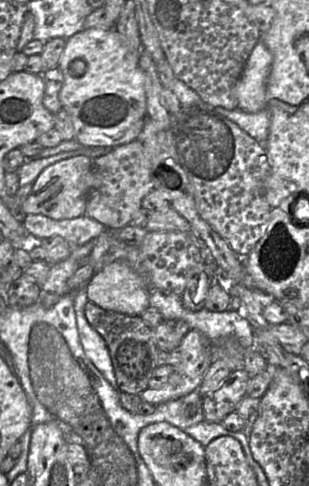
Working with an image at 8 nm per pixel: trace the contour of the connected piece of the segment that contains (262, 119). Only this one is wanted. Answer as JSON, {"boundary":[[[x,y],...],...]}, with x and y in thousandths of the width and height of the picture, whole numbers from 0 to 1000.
{"boundary":[[[696,222],[706,233],[764,253],[841,296],[861,294],[874,265],[874,233],[861,222],[828,233],[803,233],[773,222],[754,226]]]}

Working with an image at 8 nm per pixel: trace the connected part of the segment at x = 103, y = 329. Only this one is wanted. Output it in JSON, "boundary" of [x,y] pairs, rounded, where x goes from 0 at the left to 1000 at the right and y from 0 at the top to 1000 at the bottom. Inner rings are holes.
{"boundary":[[[288,617],[272,638],[288,667],[343,704],[385,802],[447,813],[476,800],[482,780],[508,755],[511,737],[511,714],[495,698],[495,673],[476,669],[450,650],[337,638]]]}

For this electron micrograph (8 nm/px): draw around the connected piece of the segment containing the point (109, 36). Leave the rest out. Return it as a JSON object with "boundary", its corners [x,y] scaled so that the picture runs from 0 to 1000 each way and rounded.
{"boundary":[[[285,58],[249,66],[214,82],[188,140],[204,152],[204,175],[191,189],[197,220],[230,239],[243,288],[278,302],[369,305],[443,286],[472,237],[466,154],[450,136],[450,109],[430,109],[366,60]]]}

